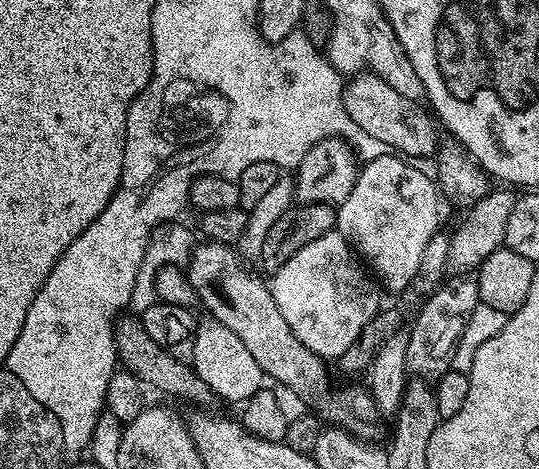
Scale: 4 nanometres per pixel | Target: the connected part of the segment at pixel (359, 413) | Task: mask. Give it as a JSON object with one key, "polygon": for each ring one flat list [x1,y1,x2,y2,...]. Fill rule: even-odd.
{"polygon":[[208,240,202,243,202,246,200,243,193,247,187,263,187,275,196,301,206,306,207,314,231,328,243,340,244,347,255,356,266,379,274,378,278,387,286,386,303,401,317,406,313,408,322,421,346,430,362,441,380,441,385,420,368,389,361,385,332,390,326,359,311,352,311,348,303,345,295,332,291,332,287,320,283,320,283,312,279,312,279,304,275,304,275,296,266,279,256,278,244,266,242,255,232,245]]}

